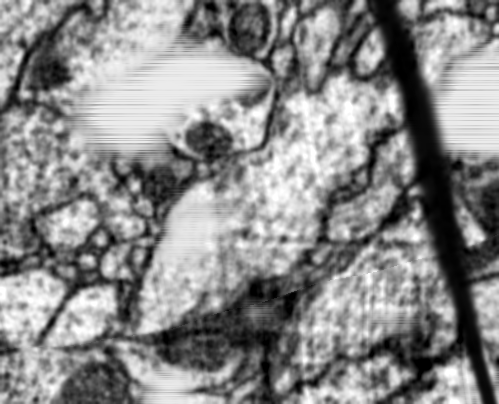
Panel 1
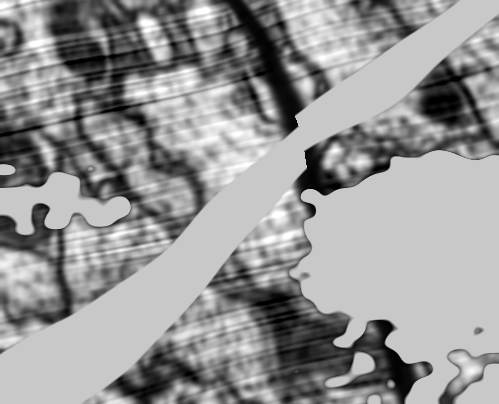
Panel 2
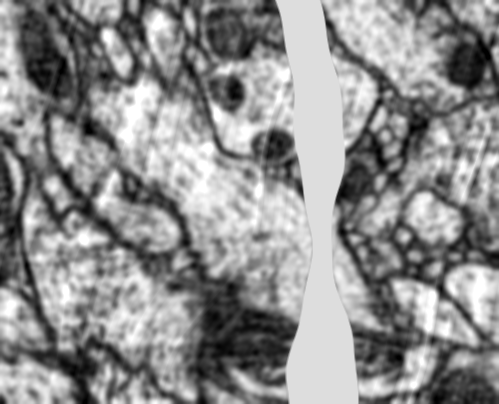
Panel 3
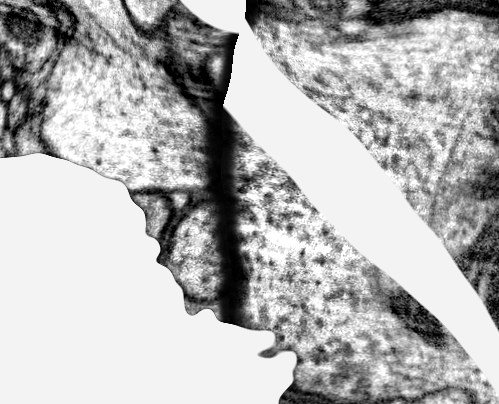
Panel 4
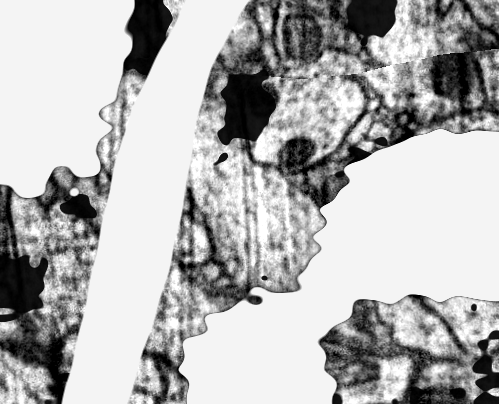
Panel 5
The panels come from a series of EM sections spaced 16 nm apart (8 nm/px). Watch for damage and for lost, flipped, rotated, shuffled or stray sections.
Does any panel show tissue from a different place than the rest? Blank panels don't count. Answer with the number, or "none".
4

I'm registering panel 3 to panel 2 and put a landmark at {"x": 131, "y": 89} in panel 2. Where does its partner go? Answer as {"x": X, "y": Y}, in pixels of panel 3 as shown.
{"x": 99, "y": 107}

